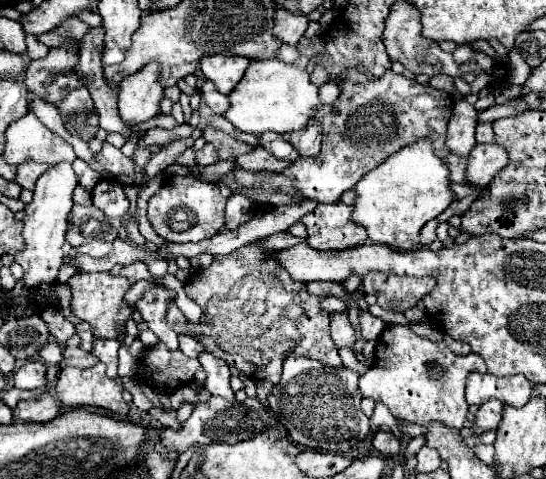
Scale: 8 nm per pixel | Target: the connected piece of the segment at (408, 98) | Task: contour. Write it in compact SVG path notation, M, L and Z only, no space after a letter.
M351 71L349 77L339 83L343 89L339 99L331 105L319 105L315 119L323 127L321 151L317 157L299 157L293 165L281 171L281 175L291 179L293 193L285 195L281 189L269 183L265 173L259 179L243 187L235 177L235 169L221 175L217 185L225 185L231 193L249 197L255 203L271 203L275 207L291 203L293 197L307 197L319 203L337 203L341 193L353 189L357 181L377 165L381 165L389 155L401 147L427 137L433 141L433 151L441 159L449 155L445 145L447 123L453 113L453 97L445 91L437 91L431 85L421 85L415 79L407 79L393 71L387 71L381 79L369 79L361 73Z

